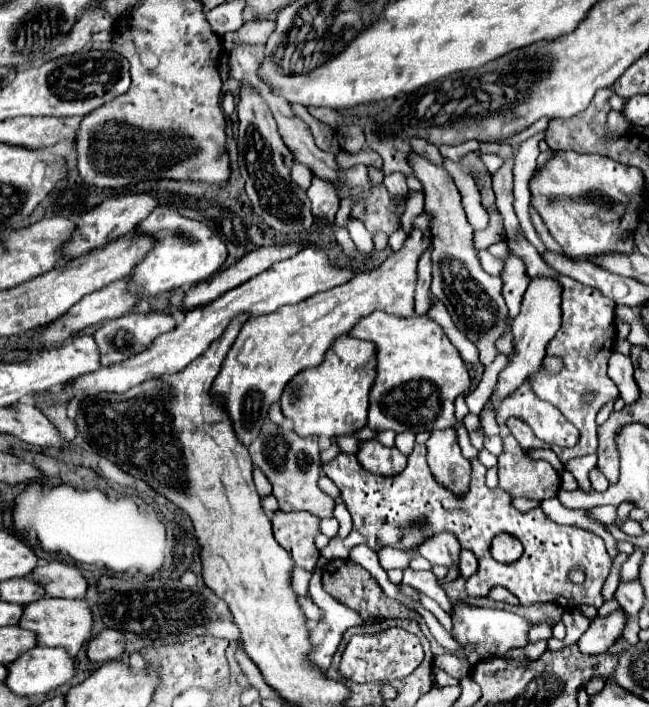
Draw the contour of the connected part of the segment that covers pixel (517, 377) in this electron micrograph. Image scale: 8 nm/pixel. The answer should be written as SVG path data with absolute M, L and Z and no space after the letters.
M553 277L531 279L523 295L521 311L511 323L511 333L515 335L515 351L509 357L509 367L505 367L499 373L497 391L493 393L493 405L497 403L497 399L513 393L513 389L517 389L525 381L525 377L529 377L541 367L541 361L545 357L545 345L557 333L559 325L561 325L561 285L557 285Z

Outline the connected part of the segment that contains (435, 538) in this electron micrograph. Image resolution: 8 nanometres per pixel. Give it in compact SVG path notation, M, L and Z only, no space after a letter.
M449 531L431 535L429 541L425 539L419 547L419 553L425 559L429 559L433 565L445 565L445 567L459 561L459 551L461 551L461 547L459 547L457 539L453 537L453 533L449 533Z

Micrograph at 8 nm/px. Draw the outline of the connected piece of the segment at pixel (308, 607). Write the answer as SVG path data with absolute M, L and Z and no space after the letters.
M298 598L298 602L307 617L321 617L323 618L323 613L311 600L305 598Z

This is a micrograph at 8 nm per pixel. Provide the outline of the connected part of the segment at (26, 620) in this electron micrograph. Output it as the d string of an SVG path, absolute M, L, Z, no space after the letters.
M49 597L25 605L19 621L19 627L33 631L37 635L37 645L63 647L71 657L75 657L83 647L83 643L91 639L91 625L93 625L91 611L83 599L49 599Z

